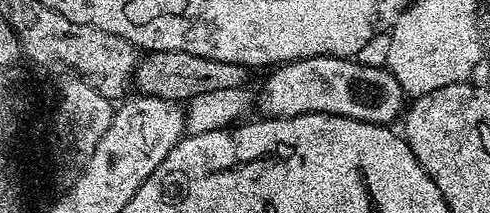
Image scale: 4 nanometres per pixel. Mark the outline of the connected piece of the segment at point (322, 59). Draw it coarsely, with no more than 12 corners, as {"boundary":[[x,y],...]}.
{"boundary":[[315,55],[273,66],[268,117],[392,125],[405,91],[387,66]]}

